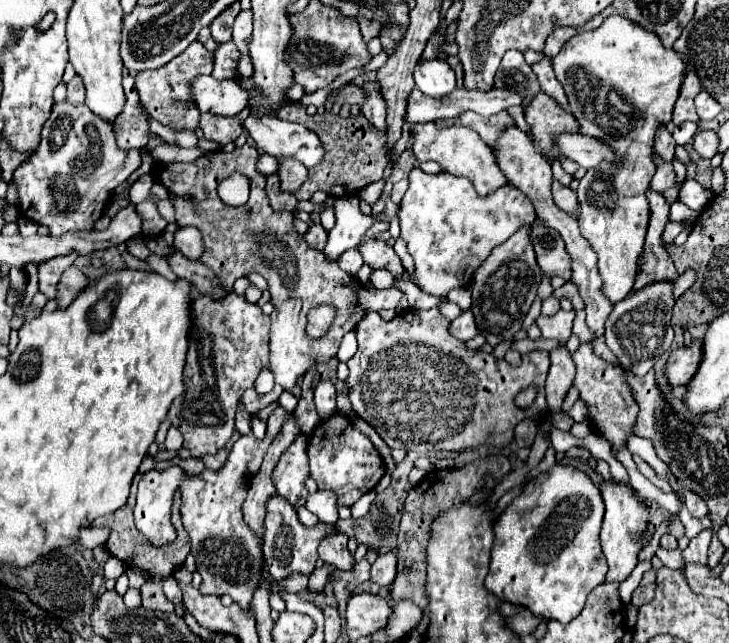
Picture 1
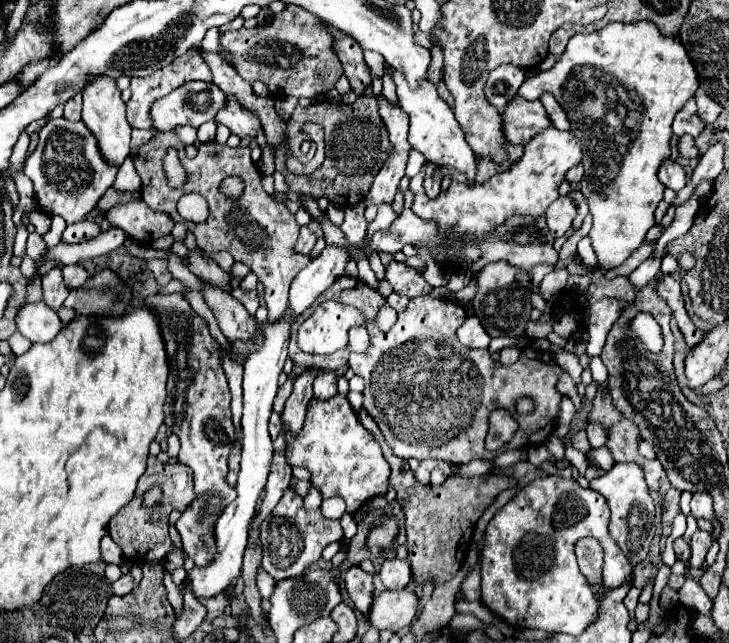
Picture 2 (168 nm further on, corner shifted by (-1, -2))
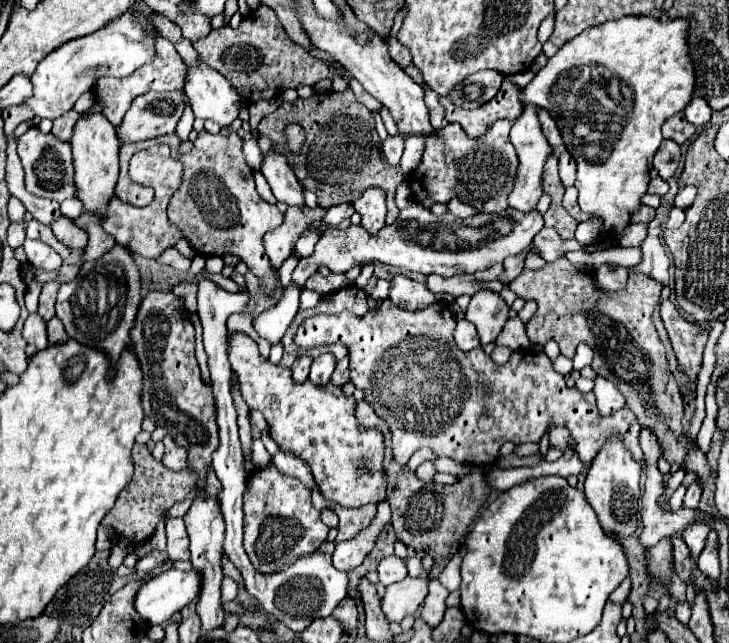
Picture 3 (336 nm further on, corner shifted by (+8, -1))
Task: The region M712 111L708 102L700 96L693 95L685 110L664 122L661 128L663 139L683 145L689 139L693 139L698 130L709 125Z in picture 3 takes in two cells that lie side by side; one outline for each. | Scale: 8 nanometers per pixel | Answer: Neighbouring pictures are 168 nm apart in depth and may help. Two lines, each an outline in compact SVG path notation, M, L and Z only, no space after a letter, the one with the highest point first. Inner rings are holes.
M693 95L692 100L683 111L685 112L685 119L688 119L689 123L694 124L700 130L709 125L713 110L703 98Z
M681 111L675 116L671 116L662 125L661 133L663 139L673 140L679 145L683 145L689 139L693 139L696 133L698 133L697 126L689 123L688 119L685 119L685 112Z

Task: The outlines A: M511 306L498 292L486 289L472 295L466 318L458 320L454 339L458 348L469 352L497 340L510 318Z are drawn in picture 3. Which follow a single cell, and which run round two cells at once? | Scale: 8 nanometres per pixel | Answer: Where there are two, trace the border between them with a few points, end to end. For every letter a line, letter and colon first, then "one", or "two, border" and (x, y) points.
A: two, border (466, 317), (475, 327), (481, 346)

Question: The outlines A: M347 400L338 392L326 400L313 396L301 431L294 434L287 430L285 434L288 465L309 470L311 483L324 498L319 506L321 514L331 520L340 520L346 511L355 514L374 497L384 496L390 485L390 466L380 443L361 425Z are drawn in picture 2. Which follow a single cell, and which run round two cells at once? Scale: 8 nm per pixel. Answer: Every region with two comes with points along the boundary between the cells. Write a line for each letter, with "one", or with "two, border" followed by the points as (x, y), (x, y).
A: two, border (324, 499), (337, 495), (344, 501), (346, 510)

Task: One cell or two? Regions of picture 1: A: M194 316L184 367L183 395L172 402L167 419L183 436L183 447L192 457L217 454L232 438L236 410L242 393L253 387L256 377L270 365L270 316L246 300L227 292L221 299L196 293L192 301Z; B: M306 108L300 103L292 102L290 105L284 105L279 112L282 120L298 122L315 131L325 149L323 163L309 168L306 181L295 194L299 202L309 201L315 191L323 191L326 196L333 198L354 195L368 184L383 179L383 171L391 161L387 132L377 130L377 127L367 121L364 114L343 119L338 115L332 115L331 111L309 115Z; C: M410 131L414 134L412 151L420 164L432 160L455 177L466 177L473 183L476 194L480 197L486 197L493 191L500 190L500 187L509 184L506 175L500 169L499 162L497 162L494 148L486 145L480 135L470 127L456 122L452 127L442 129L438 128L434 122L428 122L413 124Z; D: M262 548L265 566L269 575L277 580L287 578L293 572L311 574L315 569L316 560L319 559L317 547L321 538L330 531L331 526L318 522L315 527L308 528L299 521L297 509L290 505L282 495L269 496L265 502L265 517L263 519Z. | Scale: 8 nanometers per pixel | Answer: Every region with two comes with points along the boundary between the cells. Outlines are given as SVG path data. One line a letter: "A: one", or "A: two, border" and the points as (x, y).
A: one
B: one
C: one
D: one

